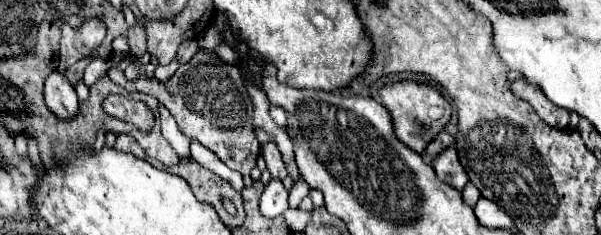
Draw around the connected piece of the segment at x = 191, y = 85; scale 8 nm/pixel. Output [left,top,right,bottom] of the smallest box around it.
[110,51,260,175]

